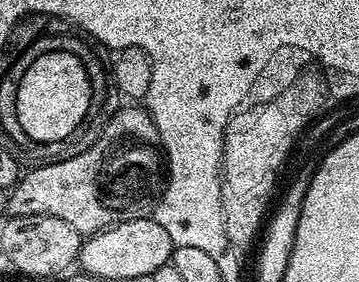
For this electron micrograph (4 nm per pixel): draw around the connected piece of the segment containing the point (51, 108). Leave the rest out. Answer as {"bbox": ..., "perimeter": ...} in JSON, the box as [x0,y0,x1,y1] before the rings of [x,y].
{"bbox":[18,53,89,145],"perimeter":[[[53,53],[53,57],[41,57],[29,73],[25,73],[25,85],[19,95],[18,123],[29,136],[30,142],[42,145],[53,140],[65,139],[77,128],[81,113],[85,113],[85,101],[89,101],[89,80],[81,73],[81,65],[65,53]]]}

